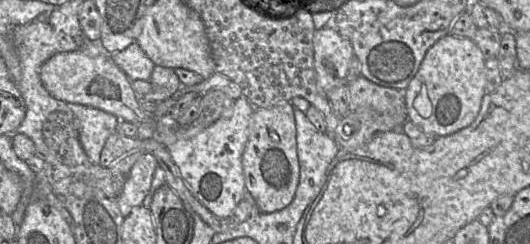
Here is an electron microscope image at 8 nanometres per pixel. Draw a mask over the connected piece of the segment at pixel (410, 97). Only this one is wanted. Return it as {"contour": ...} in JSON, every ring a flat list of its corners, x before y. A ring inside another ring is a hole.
{"contour":[[448,34,428,49,417,73,404,90,407,119,428,135,447,136,472,124,480,111,485,94,486,68,481,50,472,39]]}

